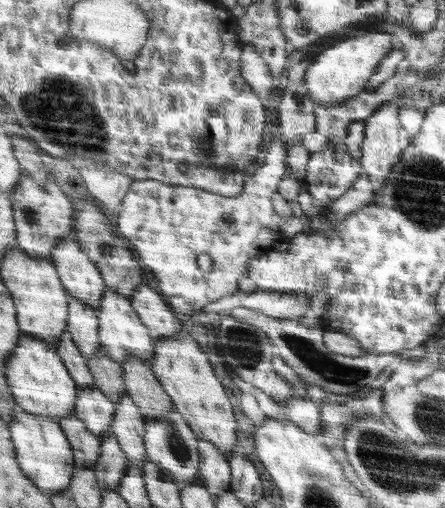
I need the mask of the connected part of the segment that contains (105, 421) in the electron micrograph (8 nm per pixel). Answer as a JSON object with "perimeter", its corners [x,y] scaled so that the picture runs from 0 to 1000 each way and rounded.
{"perimeter":[[[216,760],[178,768],[169,815],[220,862],[249,848],[256,809],[258,791]]]}

